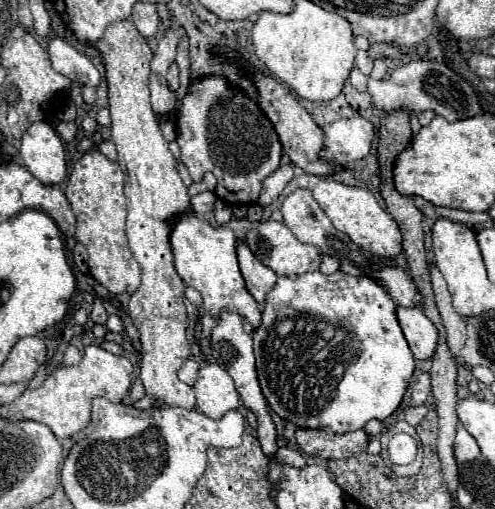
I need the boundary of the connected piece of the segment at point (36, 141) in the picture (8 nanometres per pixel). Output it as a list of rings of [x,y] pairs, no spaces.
[[[34,122],[22,136],[20,160],[42,184],[60,184],[66,178],[66,154],[60,136],[46,124]]]

